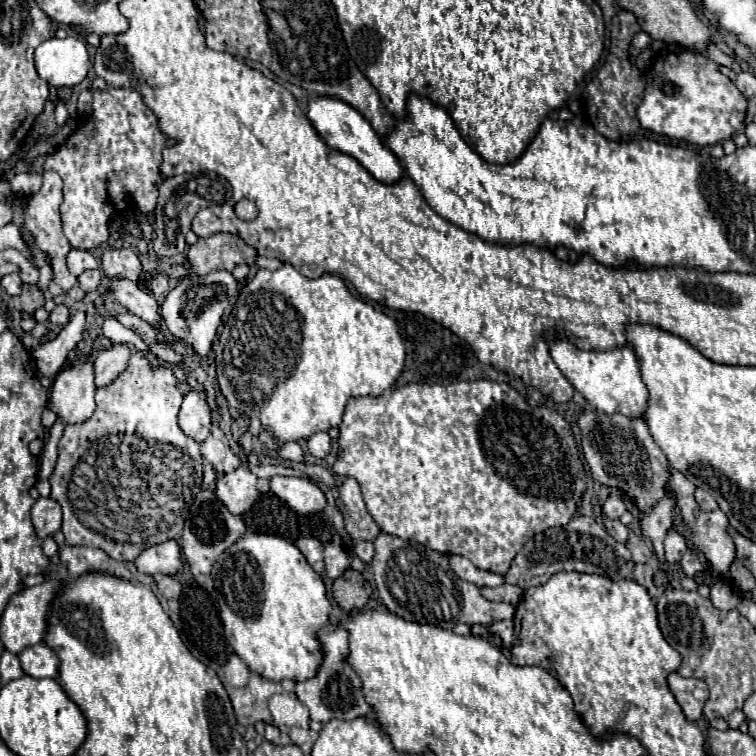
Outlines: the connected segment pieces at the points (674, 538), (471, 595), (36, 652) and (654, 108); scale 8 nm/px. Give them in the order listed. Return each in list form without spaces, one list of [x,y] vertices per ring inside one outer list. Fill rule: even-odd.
[[[668,531],[666,533],[666,539],[664,539],[664,555],[666,555],[666,561],[670,565],[676,565],[686,551],[688,551],[686,539],[682,535],[678,535],[676,531]]]
[[[380,533],[374,539],[374,581],[382,603],[390,613],[408,621],[428,623],[442,629],[452,629],[456,623],[490,625],[500,619],[512,619],[516,609],[508,603],[492,603],[482,597],[474,583],[462,581],[448,565],[448,555],[438,553],[426,545],[404,541],[400,537]]]
[[[44,643],[26,647],[18,657],[20,657],[24,673],[30,677],[56,677],[58,675],[58,657]]]
[[[686,49],[656,59],[648,71],[648,83],[636,117],[652,133],[682,139],[694,145],[714,145],[730,139],[746,123],[748,101],[738,87],[720,71],[720,65]]]

